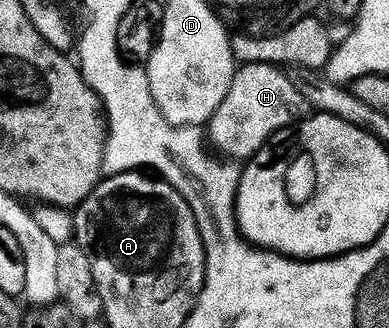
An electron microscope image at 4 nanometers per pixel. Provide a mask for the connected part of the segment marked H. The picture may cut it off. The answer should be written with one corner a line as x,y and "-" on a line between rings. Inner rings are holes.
247,61
243,64
235,69
224,100
206,124
209,143
232,160
249,159
277,130
287,129
308,114
308,105
292,88
285,69
268,63

